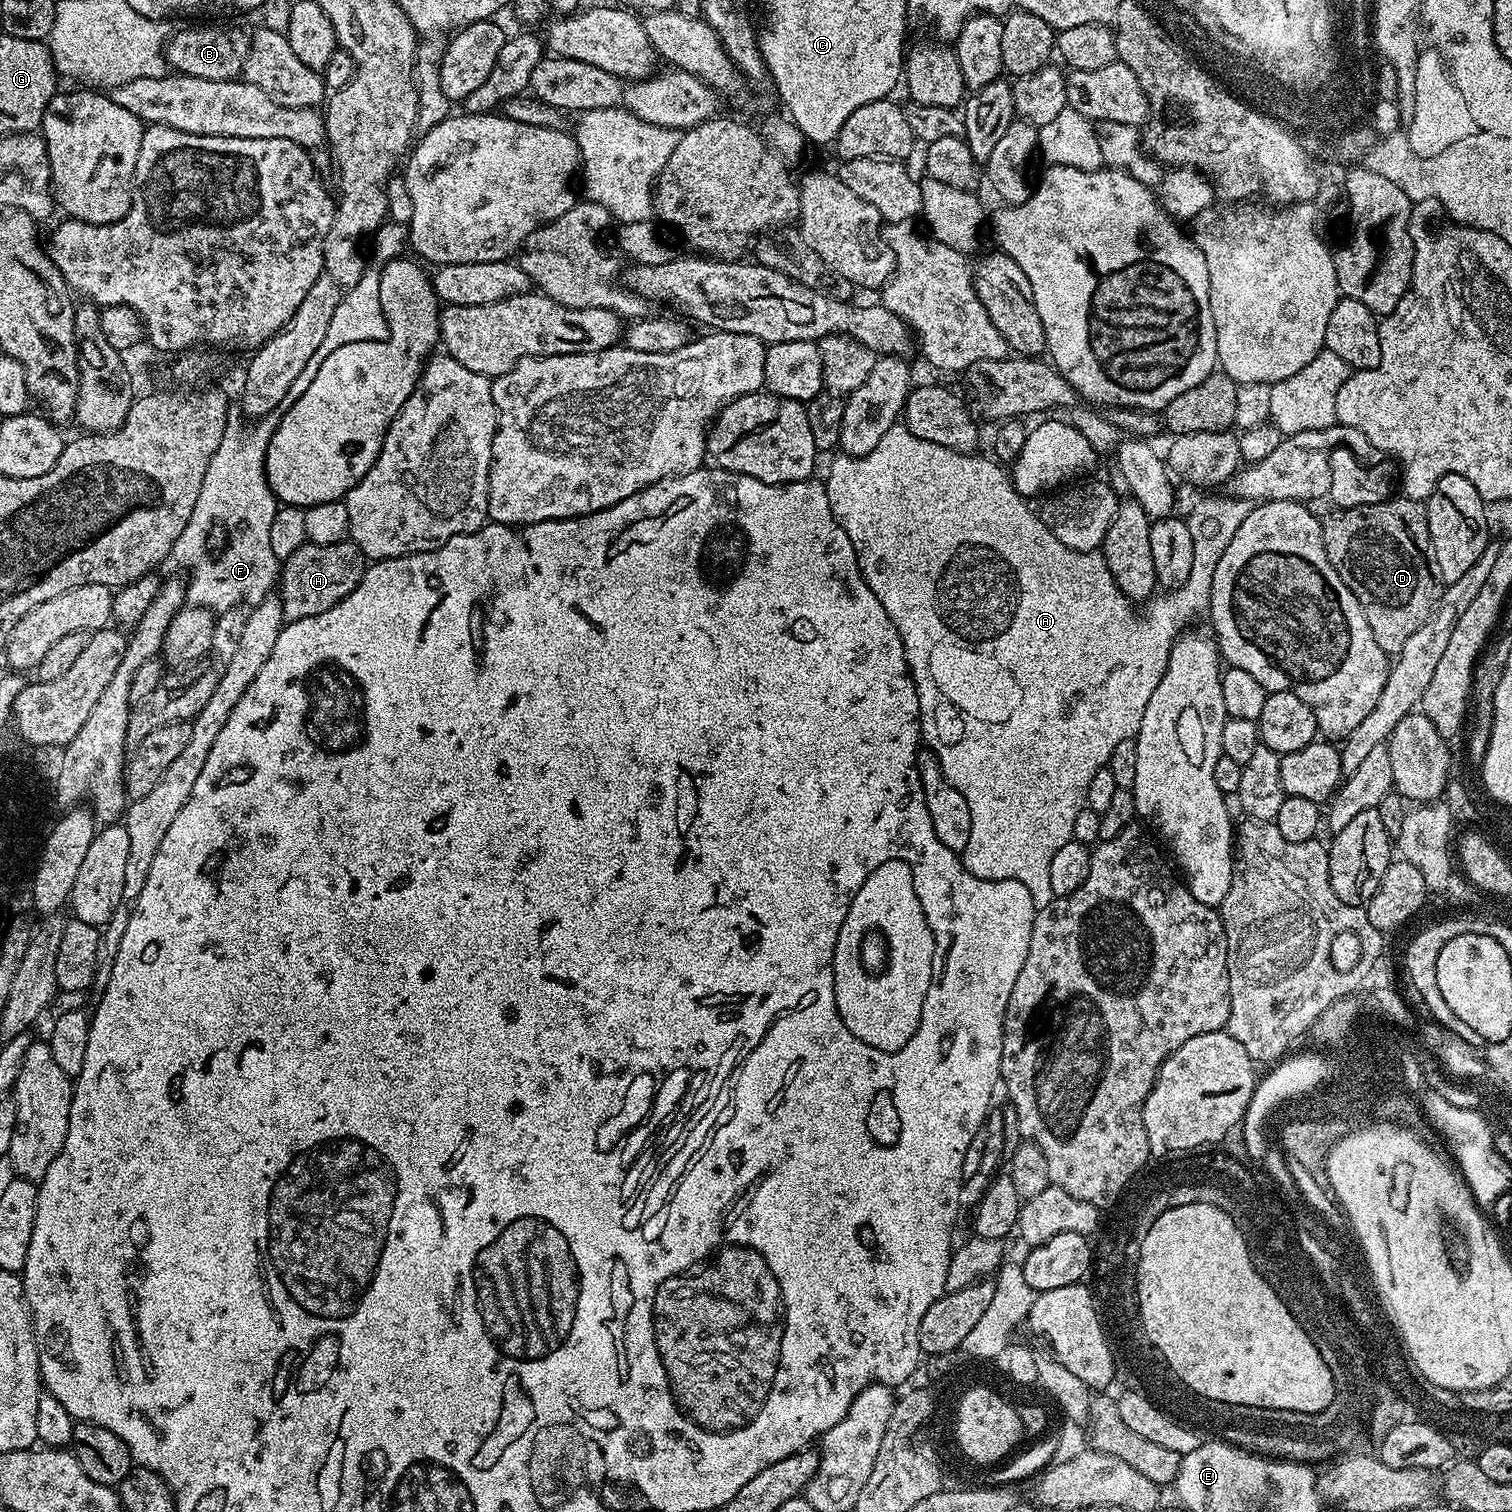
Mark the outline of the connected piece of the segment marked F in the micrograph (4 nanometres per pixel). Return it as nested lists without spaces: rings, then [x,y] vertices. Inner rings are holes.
[[[229,407],[228,425],[214,458],[210,458],[198,502],[194,502],[194,514],[190,514],[190,521],[178,536],[178,542],[173,548],[175,560],[188,569],[185,587],[187,603],[198,608],[209,608],[213,614],[221,614],[220,612],[242,603],[243,600],[248,606],[261,604],[273,591],[278,580],[278,561],[274,550],[270,550],[270,522],[274,522],[278,501],[273,496],[264,473],[264,455],[272,436],[266,436],[267,444],[262,444],[260,440],[254,442],[252,436],[252,442],[246,440],[248,446],[242,446],[240,430],[244,432],[248,427],[242,419],[241,409]]]

